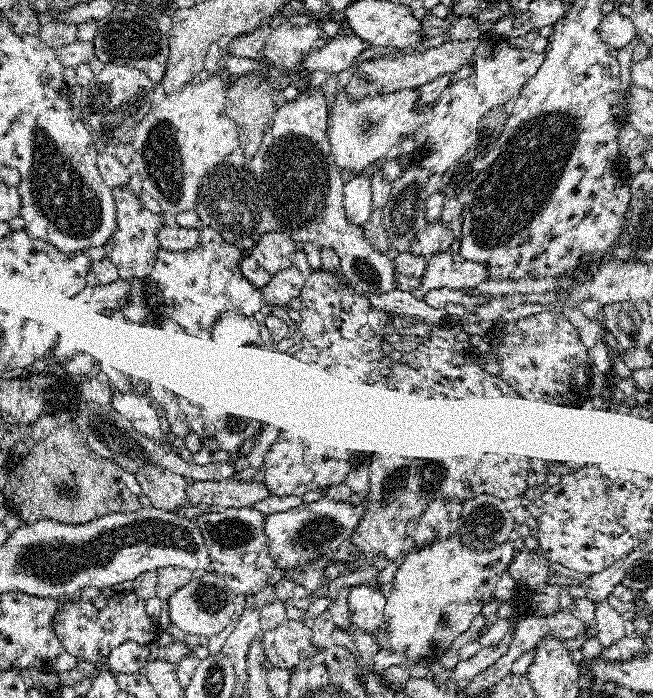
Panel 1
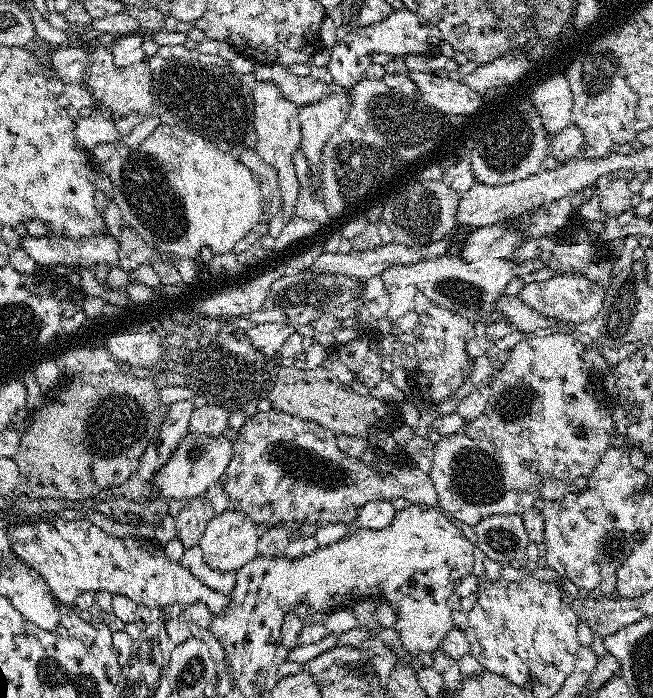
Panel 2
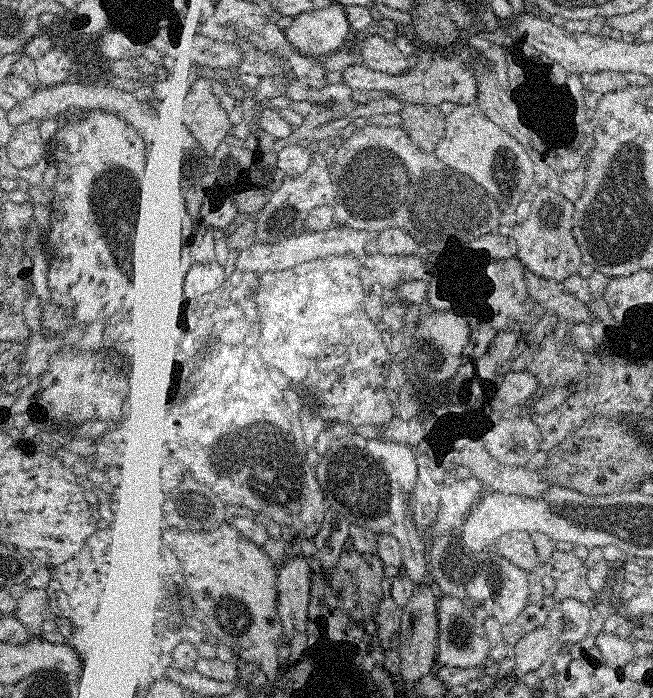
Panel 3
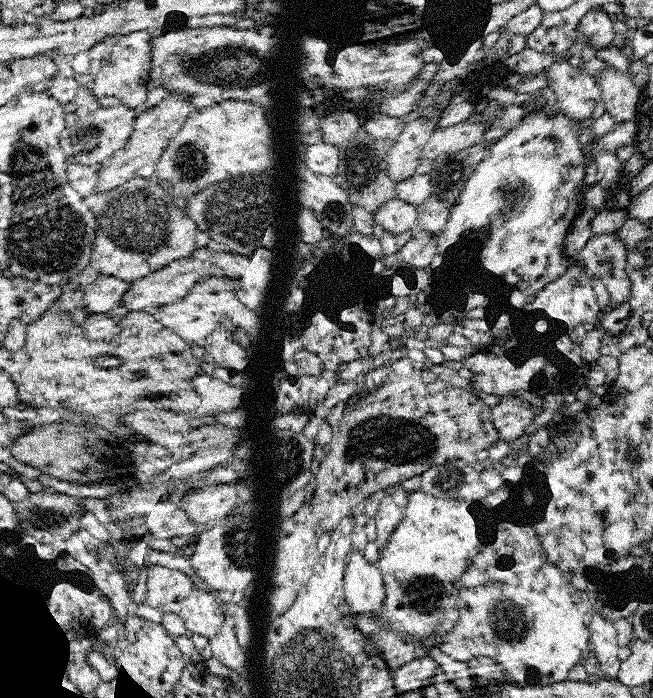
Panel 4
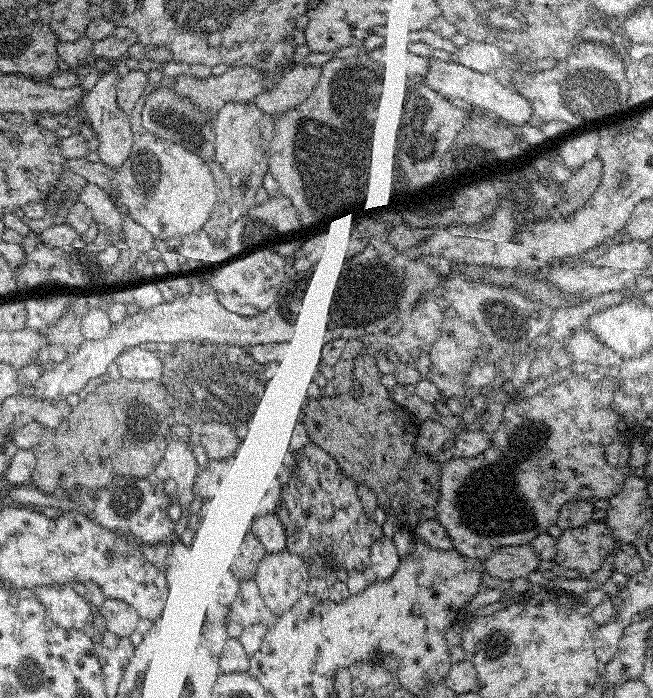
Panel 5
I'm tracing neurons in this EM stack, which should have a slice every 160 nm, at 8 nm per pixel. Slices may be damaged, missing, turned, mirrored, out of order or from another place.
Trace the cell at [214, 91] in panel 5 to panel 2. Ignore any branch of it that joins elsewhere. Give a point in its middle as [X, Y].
[295, 89]

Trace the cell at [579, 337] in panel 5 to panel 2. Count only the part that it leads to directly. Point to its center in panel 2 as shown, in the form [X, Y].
[520, 315]

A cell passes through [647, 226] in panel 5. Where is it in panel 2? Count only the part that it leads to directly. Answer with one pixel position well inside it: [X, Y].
[615, 197]

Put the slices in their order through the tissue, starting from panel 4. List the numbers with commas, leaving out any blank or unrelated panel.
4, 3, 1, 2, 5

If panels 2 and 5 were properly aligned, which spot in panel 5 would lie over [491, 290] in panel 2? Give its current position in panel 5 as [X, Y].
[521, 305]

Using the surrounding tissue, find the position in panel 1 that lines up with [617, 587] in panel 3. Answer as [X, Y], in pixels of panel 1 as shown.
[84, 627]

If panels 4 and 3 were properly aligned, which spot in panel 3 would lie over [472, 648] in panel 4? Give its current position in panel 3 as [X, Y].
[193, 650]

